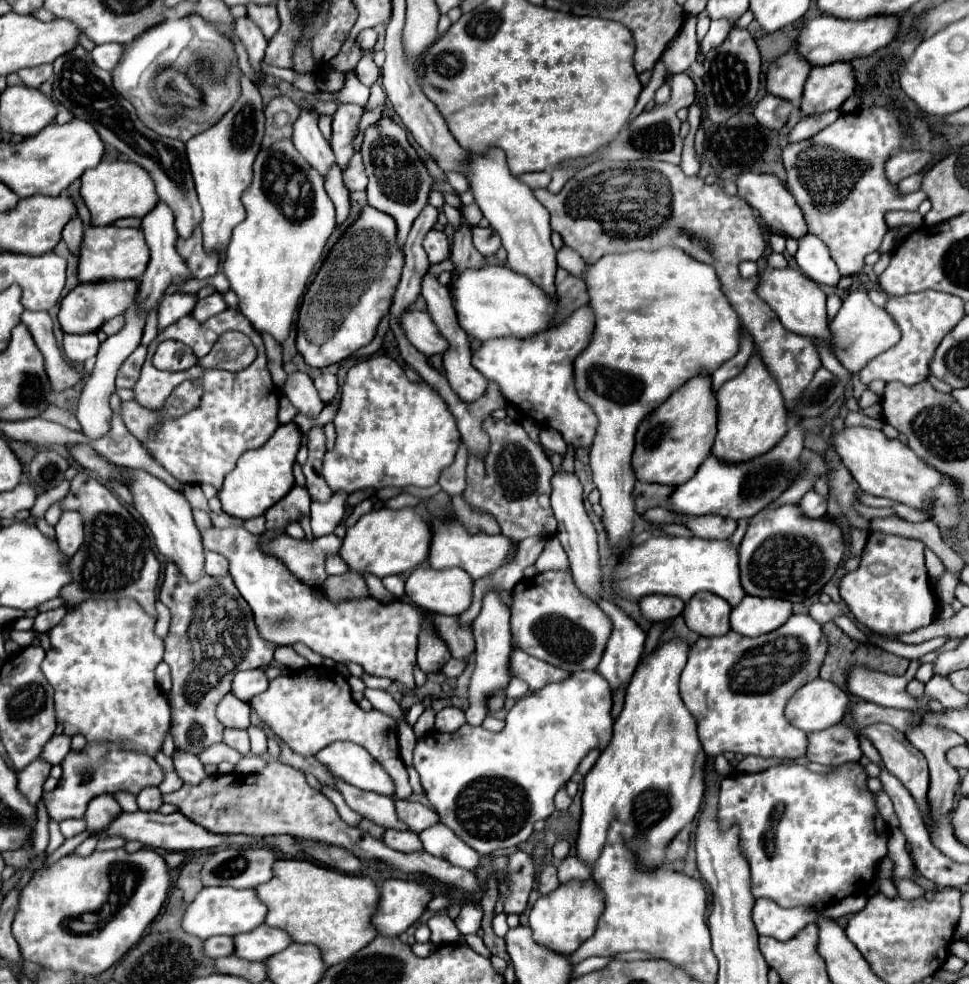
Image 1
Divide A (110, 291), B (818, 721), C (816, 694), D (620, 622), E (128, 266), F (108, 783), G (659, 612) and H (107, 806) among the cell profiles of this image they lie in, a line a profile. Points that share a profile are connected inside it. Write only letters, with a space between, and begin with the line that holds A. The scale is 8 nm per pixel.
A
B C
D
E
F
G
H

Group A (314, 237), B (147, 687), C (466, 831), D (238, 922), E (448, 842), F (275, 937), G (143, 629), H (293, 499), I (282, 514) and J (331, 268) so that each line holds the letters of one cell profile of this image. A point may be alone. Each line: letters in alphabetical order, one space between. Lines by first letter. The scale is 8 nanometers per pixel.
A
B G
C
D
E
F
H I
J

